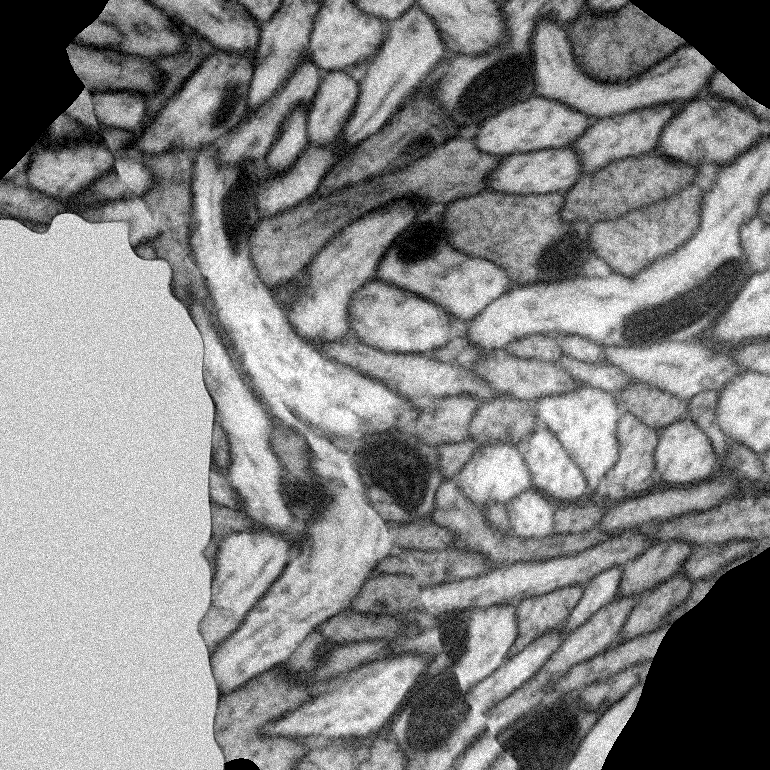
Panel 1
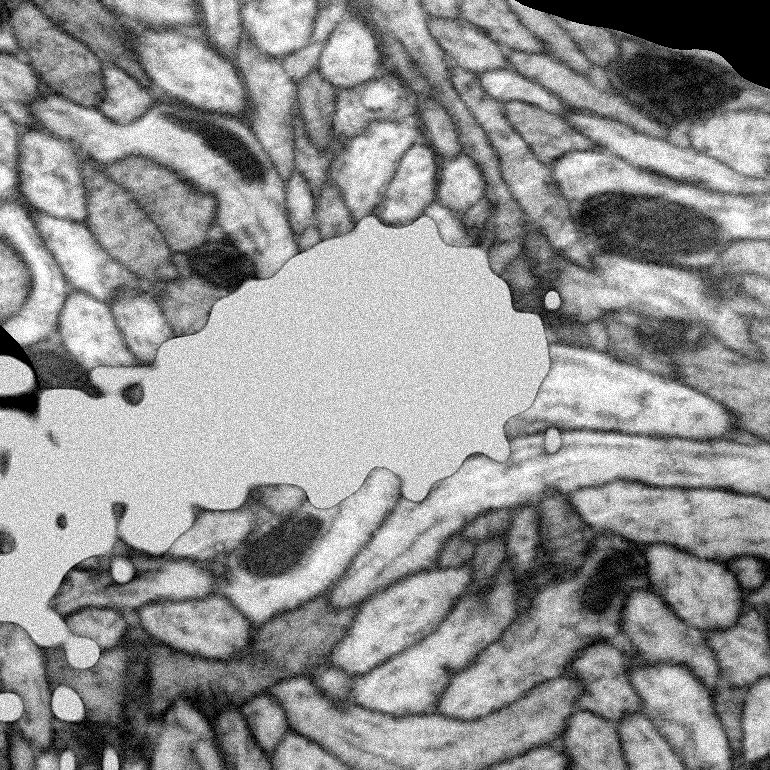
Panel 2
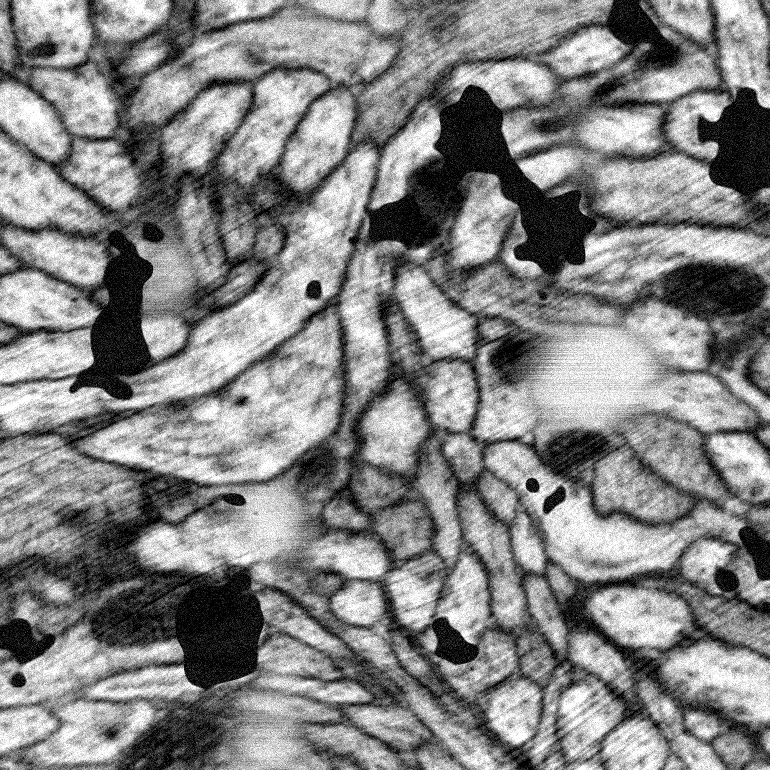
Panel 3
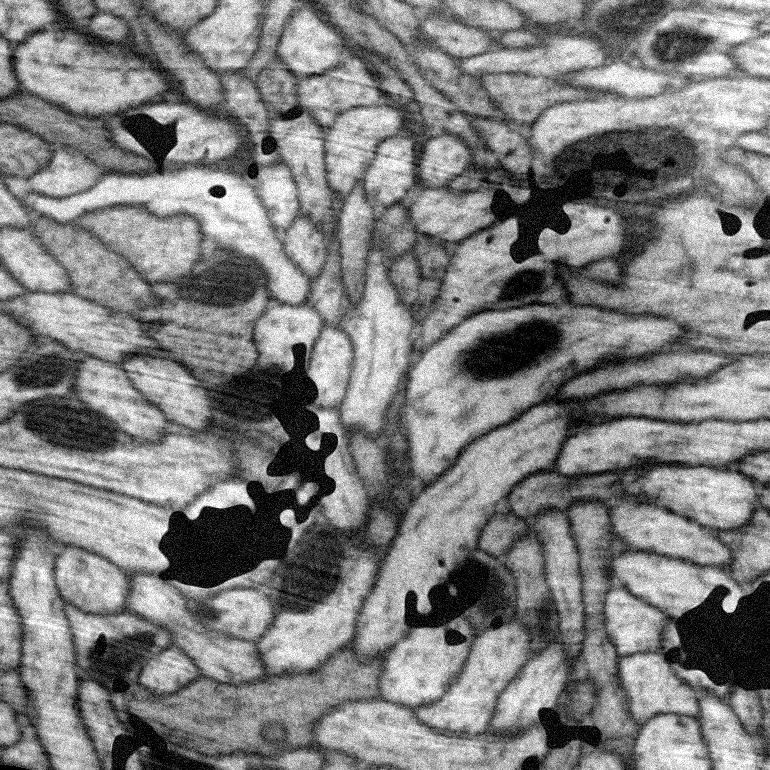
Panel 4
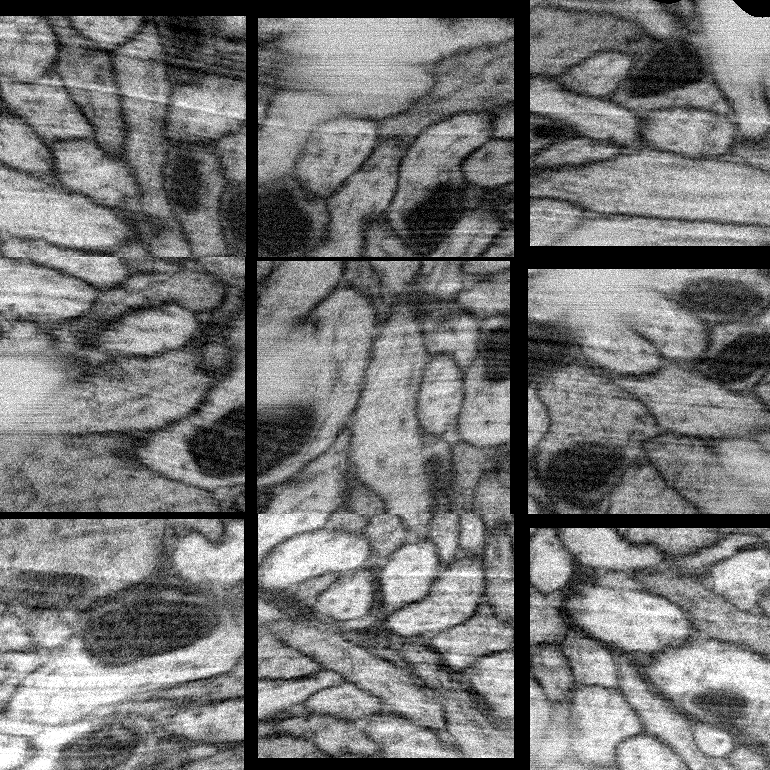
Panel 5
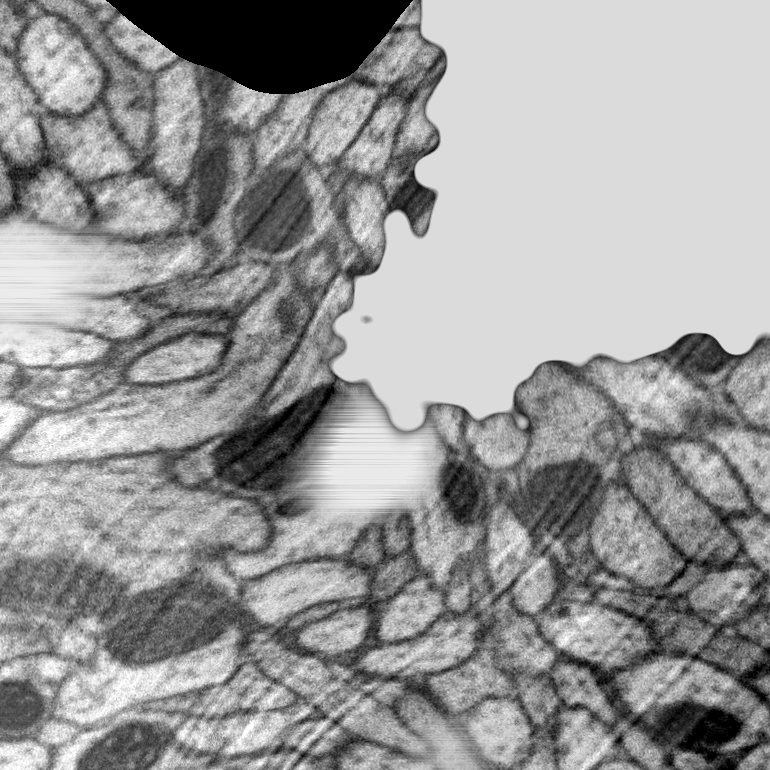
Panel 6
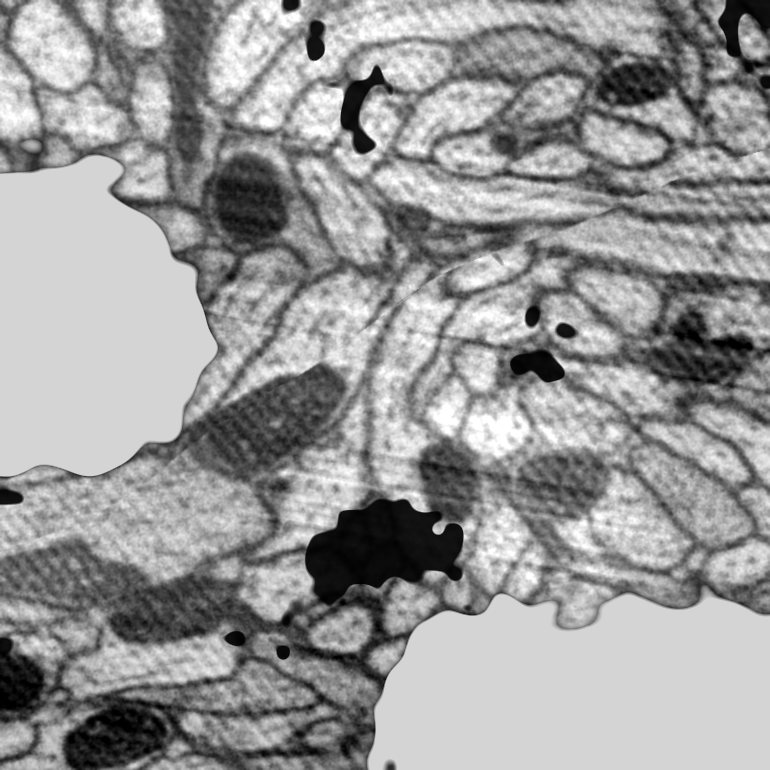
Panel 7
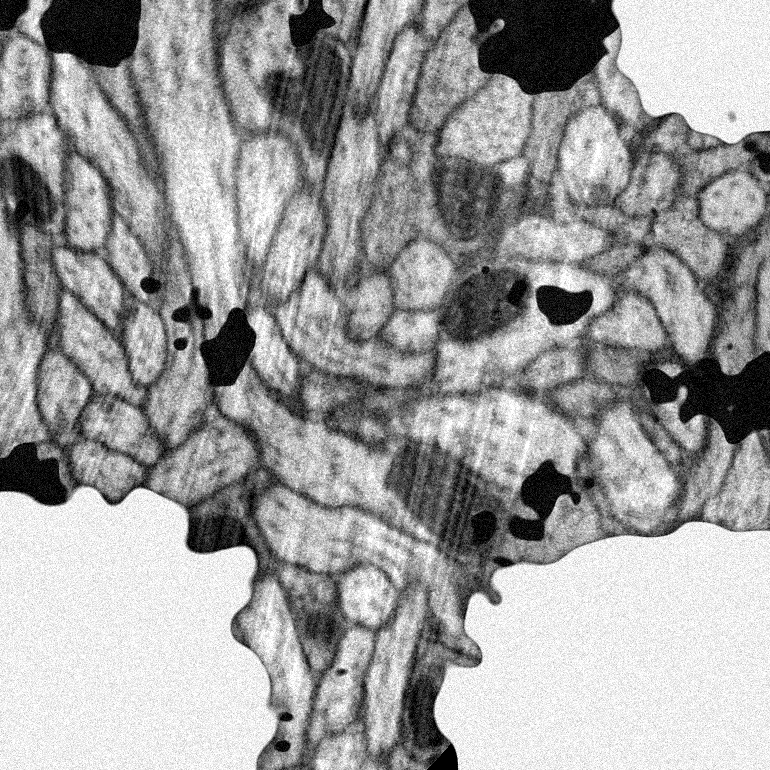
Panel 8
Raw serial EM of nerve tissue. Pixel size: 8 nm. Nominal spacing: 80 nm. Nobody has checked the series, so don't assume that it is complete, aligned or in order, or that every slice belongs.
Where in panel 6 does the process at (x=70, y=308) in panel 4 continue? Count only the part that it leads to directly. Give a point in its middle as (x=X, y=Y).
(x=649, y=392)

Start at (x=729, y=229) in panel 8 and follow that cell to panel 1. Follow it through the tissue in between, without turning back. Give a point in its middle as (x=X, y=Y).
(x=682, y=455)

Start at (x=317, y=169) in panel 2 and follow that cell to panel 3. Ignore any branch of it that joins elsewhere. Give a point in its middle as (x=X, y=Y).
(x=539, y=594)

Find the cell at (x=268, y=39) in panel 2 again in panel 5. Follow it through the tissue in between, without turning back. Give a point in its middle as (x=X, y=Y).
(x=602, y=718)

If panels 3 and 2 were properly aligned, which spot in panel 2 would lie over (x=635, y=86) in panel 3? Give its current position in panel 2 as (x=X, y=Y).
(x=79, y=585)

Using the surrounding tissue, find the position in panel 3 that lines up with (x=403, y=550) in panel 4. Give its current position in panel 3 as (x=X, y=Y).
(x=349, y=228)

